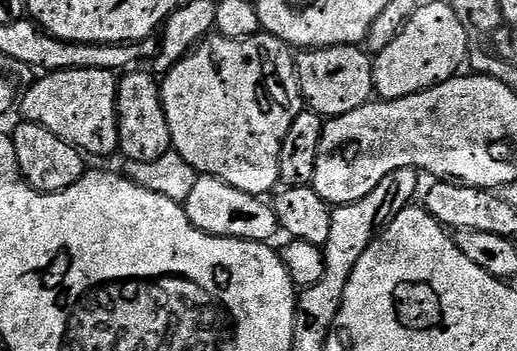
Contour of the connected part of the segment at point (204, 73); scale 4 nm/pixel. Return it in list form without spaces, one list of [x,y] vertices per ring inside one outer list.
[[[211,34],[194,51],[189,52],[183,60],[178,62],[170,72],[161,77],[160,87],[164,114],[168,118],[170,143],[173,151],[182,155],[184,162],[191,164],[203,176],[214,176],[218,180],[228,182],[228,186],[236,186],[236,190],[244,190],[253,196],[265,197],[266,192],[273,193],[279,187],[278,167],[280,166],[280,152],[284,146],[284,138],[288,134],[288,126],[292,126],[292,122],[296,122],[296,118],[304,111],[302,91],[298,85],[296,60],[291,49],[283,40],[278,40],[269,34],[249,36],[243,40],[233,40],[221,34]]]

